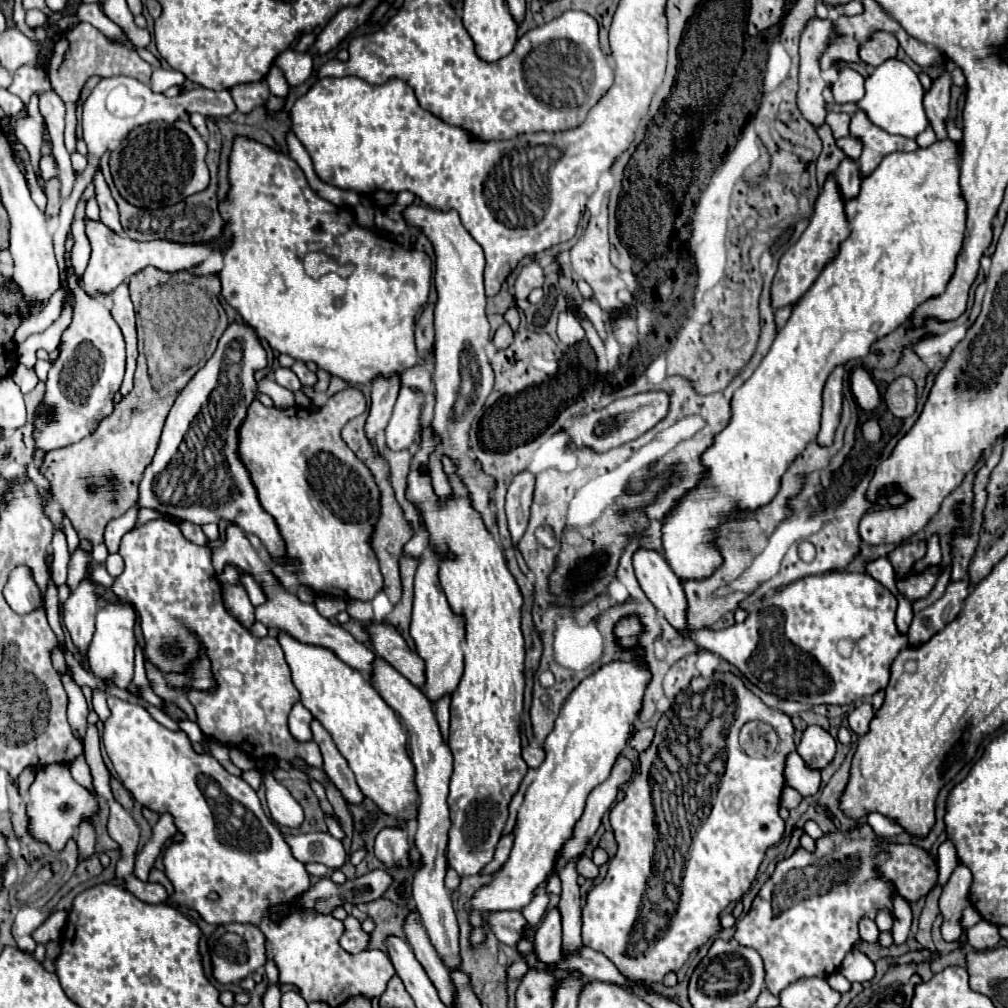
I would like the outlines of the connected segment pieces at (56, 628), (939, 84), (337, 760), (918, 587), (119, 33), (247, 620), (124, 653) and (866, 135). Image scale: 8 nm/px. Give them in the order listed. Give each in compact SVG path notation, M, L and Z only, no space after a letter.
M47 563L47 571L49 571L49 585L45 589L45 611L47 611L47 619L49 625L53 629L53 633L59 637L59 649L65 651L65 629L61 625L61 617L59 617L59 599L57 599L57 585L51 581L51 563Z
M943 69L941 77L933 81L931 91L925 93L925 111L927 111L927 117L939 141L947 139L945 123L949 119L949 99L951 99L949 87L951 87L951 79L949 79L947 69Z
M315 719L311 723L311 729L313 729L313 741L321 747L321 753L323 753L323 767L327 771L327 775L331 777L331 781L335 783L335 787L341 791L341 795L353 803L353 805L361 805L365 801L365 795L361 793L355 777L353 777L353 771L349 769L347 761L343 759L343 755L337 751L331 735L323 729L323 725Z
M931 567L929 571L921 573L921 575L915 575L915 577L909 577L905 581L897 581L897 589L899 593L903 593L907 599L915 601L915 599L923 599L931 593L933 585L937 581L937 567Z
M79 5L77 9L77 17L81 21L91 23L93 27L97 27L99 31L103 31L107 37L125 37L125 31L115 25L99 7L89 7L89 5Z
M243 583L223 585L223 599L225 599L225 607L229 609L229 613L233 613L233 617L237 617L241 625L245 625L245 629L251 629L251 625L255 623L255 615L253 615L255 607L251 605Z
M107 601L107 605L97 611L97 629L87 647L87 661L95 677L111 681L121 689L131 685L135 663L135 609L129 603Z
M857 111L851 117L849 129L851 129L851 137L859 139L863 145L863 153L857 161L861 177L867 177L869 173L873 173L873 169L881 163L885 155L895 151L915 151L919 147L915 139L889 135L883 129L877 129L877 125L873 125L869 117L865 117L865 113L861 111Z

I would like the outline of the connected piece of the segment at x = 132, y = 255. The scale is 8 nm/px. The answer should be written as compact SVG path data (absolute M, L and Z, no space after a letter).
M87 219L87 237L91 241L91 259L83 273L83 289L89 297L113 293L121 281L125 281L129 275L149 265L163 271L181 271L181 269L197 267L215 251L229 249L229 241L231 241L227 231L221 233L219 237L213 237L213 241L203 241L201 245L177 245L175 241L133 241L125 235L121 237L113 233L101 221L89 221L89 219Z

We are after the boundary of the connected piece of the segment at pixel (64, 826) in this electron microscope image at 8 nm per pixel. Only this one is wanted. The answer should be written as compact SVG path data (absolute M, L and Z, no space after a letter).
M53 763L53 765L45 765L43 769L37 771L37 777L29 789L29 801L27 801L31 833L35 839L49 843L49 847L53 851L61 851L65 847L65 843L71 837L75 837L81 819L95 815L97 809L99 809L99 805L97 805L95 797L71 777L67 765Z

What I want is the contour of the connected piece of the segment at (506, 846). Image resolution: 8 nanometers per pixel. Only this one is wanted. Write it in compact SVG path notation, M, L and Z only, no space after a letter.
M505 835L499 843L497 843L497 849L495 849L495 855L493 855L493 861L489 861L489 865L485 865L485 869L481 869L479 875L487 875L487 873L493 873L497 871L509 857L509 851L511 851L511 845L513 845L513 835Z

